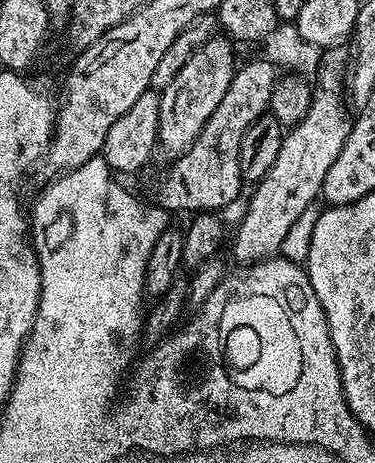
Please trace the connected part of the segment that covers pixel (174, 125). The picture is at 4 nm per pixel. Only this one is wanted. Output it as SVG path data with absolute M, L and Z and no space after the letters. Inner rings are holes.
M216 35L209 38L204 45L197 47L197 51L193 51L189 63L185 63L185 67L177 71L173 83L166 85L159 93L160 123L157 145L160 150L163 148L168 153L168 158L179 157L199 138L209 115L213 115L213 111L217 111L217 103L225 99L225 91L229 91L229 83L235 78L237 72L234 48L236 49L236 46L226 36Z

